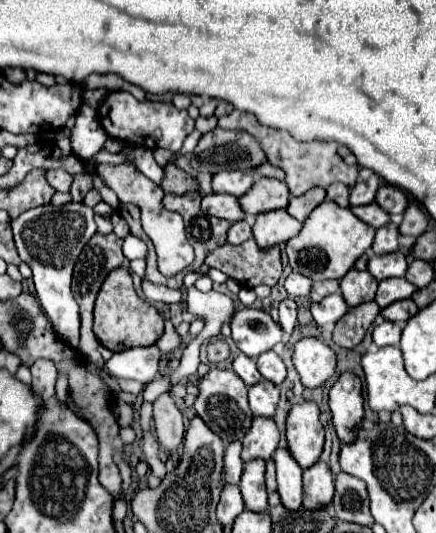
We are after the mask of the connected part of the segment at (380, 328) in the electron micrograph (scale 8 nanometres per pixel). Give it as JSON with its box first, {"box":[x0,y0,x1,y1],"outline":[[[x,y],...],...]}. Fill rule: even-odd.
{"box":[373,320,403,346],"outline":[[[379,320],[373,328],[373,342],[377,346],[397,346],[399,338],[401,338],[401,330],[403,326],[397,322],[389,322],[389,320]]]}

